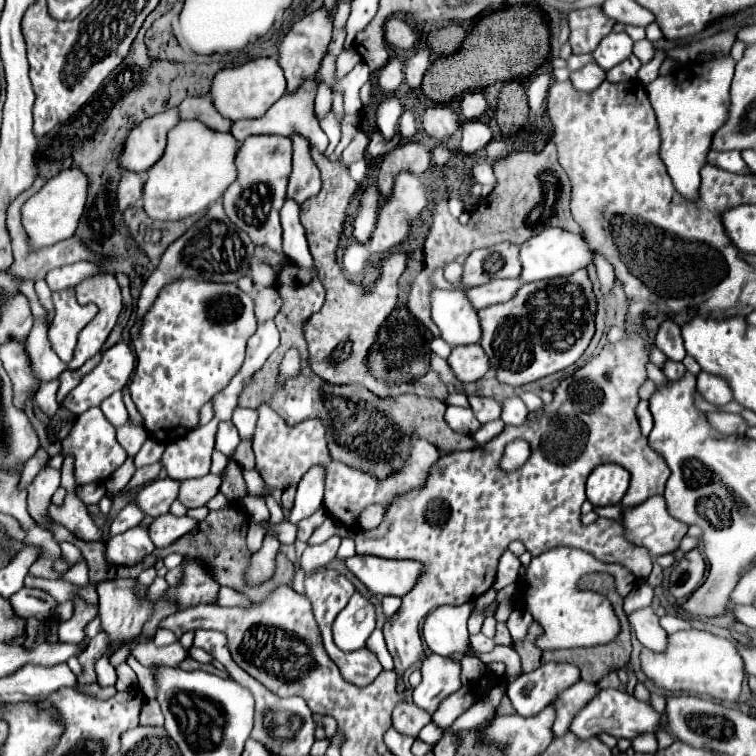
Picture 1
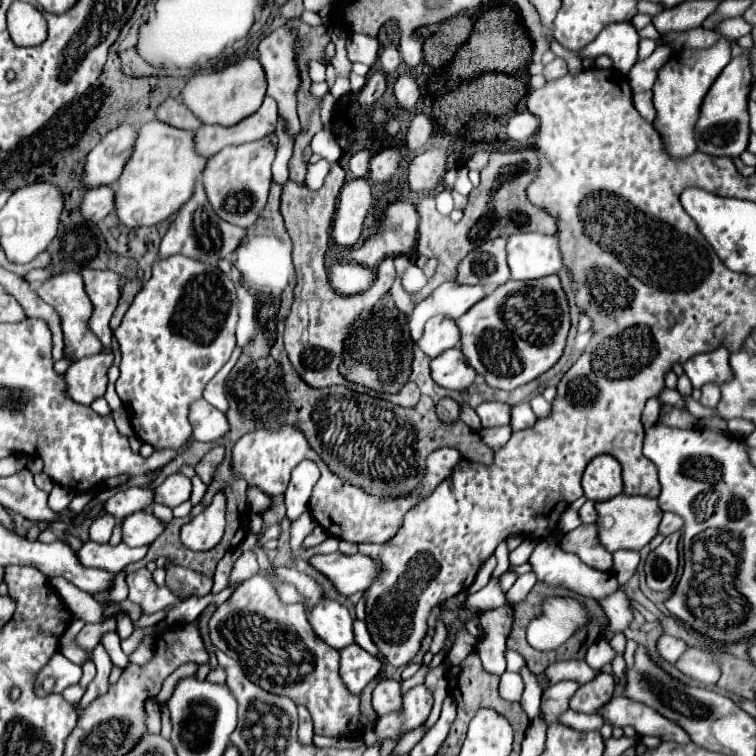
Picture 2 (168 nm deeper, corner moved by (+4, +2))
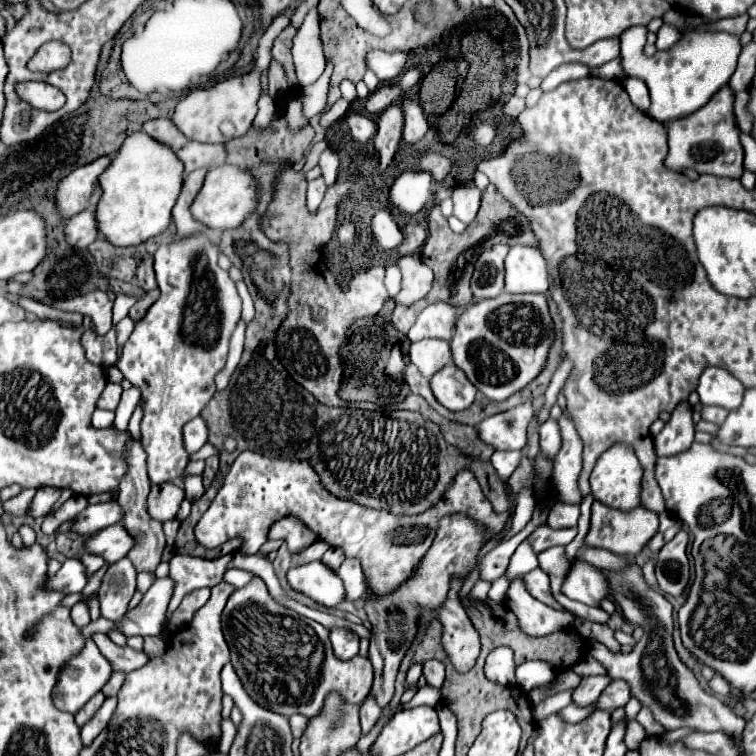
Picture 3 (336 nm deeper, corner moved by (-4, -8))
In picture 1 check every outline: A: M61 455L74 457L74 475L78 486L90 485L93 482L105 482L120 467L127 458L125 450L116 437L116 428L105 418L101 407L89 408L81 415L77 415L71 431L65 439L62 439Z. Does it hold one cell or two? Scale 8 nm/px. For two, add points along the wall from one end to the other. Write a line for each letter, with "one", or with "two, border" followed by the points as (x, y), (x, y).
A: one

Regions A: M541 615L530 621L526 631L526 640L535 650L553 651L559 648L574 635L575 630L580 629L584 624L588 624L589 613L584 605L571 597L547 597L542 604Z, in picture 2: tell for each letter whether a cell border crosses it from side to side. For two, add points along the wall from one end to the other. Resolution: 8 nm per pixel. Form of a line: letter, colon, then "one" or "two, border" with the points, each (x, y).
A: one

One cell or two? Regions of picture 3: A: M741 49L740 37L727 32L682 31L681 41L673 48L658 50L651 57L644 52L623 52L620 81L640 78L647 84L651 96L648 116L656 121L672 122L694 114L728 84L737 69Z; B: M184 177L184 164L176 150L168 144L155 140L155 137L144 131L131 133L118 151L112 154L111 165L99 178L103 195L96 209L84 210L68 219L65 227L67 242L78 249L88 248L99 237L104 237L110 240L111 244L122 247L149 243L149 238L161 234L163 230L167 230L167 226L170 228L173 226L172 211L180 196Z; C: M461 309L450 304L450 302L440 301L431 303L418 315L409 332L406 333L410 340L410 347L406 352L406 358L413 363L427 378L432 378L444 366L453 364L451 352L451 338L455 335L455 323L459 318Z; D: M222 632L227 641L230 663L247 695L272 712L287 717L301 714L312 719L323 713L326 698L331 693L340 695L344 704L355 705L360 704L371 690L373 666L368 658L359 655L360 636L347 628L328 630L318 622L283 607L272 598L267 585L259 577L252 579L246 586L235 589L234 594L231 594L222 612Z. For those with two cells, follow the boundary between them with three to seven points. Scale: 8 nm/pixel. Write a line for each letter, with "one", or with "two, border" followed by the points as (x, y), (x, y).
A: one
B: two, border (96, 209), (95, 214), (100, 236)
C: two, border (449, 341), (440, 337), (425, 337), (410, 343)
D: two, border (328, 630), (327, 637), (332, 652), (336, 657), (344, 660), (358, 655)

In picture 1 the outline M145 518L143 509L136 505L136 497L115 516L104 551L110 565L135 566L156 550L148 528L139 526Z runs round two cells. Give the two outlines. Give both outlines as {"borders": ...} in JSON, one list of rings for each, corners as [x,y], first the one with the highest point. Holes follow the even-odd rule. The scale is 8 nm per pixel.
{"borders":[[[[131,497],[129,504],[115,516],[110,527],[110,536],[117,536],[117,534],[122,534],[134,526],[140,525],[143,518],[145,518],[143,509],[136,505],[136,497]]],[[[134,526],[117,536],[109,537],[104,551],[110,565],[135,566],[156,550],[148,528]]]]}

